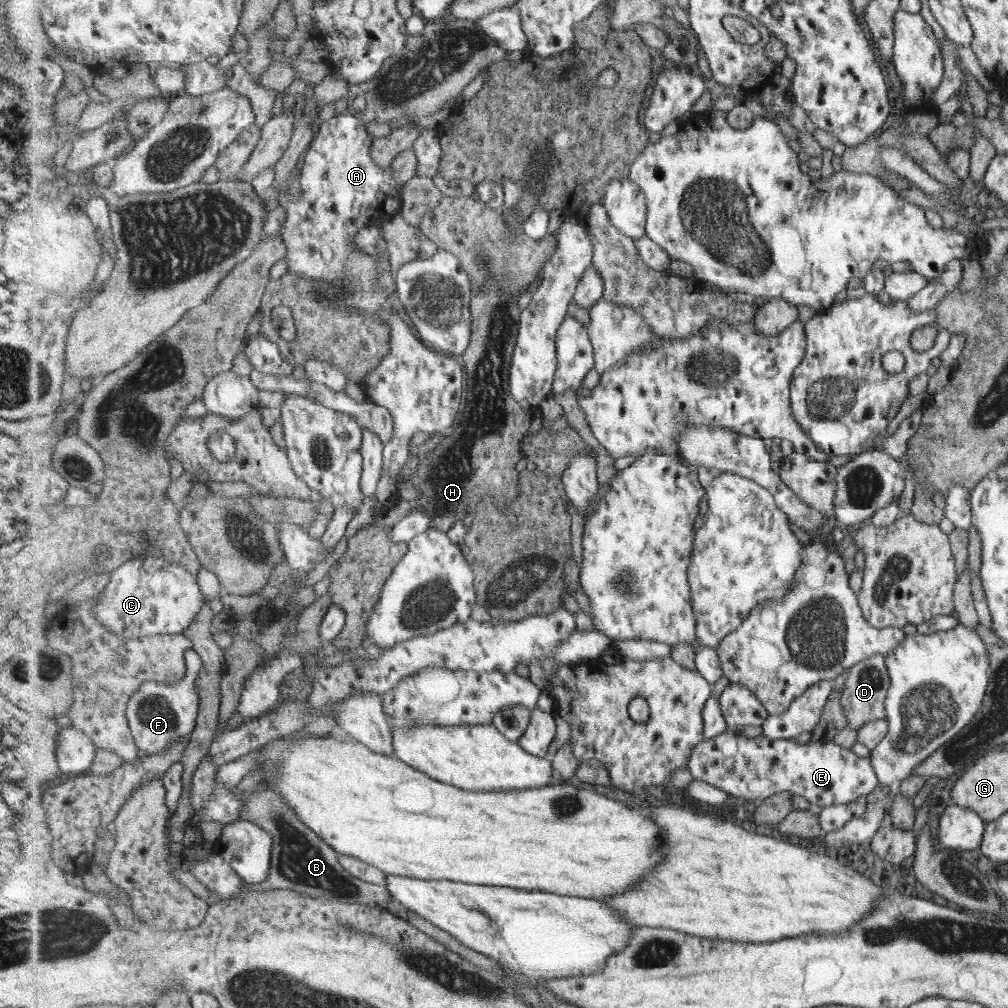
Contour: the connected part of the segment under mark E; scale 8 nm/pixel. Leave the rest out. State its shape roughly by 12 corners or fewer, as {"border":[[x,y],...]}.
{"border":[[726,731],[693,749],[693,778],[816,810],[865,798],[871,758],[833,741]]}

